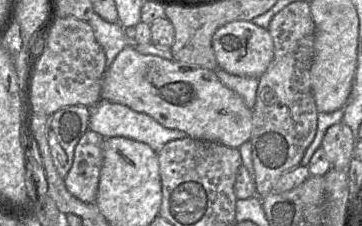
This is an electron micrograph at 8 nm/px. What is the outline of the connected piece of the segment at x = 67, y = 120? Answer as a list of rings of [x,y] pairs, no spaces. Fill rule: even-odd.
[[[67,106],[50,116],[48,145],[54,166],[62,179],[71,169],[75,147],[83,134],[89,130],[91,108]]]

